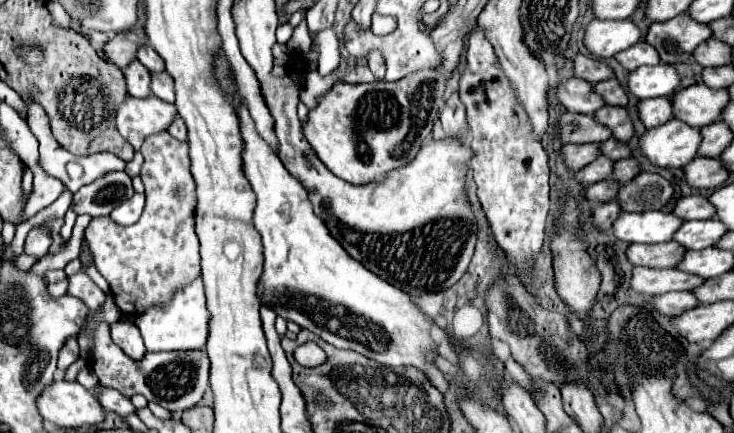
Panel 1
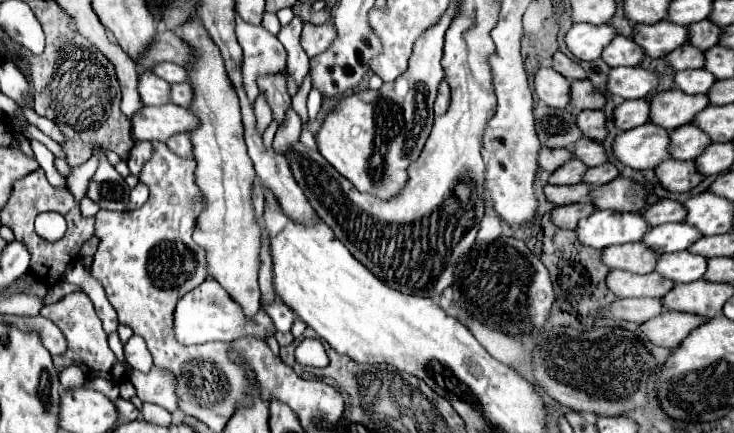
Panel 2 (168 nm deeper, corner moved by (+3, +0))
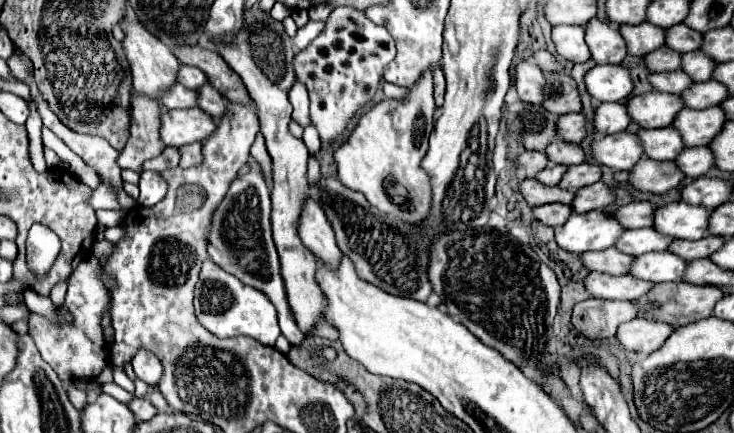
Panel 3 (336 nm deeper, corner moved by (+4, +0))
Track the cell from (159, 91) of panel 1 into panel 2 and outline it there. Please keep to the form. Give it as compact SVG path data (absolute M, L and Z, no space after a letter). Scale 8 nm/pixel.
M187 82L171 84L171 102L181 108L189 108L193 102L193 88L187 86Z

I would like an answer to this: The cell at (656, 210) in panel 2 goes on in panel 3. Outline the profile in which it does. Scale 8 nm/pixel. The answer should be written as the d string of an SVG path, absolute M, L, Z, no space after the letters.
M648 200L646 202L630 202L622 208L618 208L614 218L624 228L644 228L644 226L652 226L654 210L656 210L654 202L648 202Z

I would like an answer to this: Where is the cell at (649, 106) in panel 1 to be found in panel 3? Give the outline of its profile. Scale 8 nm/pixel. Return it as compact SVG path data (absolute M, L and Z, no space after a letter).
M608 102L608 104L600 104L596 108L594 114L594 126L600 134L616 134L628 128L628 124L632 122L626 104L622 102Z

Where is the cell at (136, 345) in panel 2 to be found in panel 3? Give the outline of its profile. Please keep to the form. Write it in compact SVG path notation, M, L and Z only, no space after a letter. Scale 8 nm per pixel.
M138 350L138 354L134 354L132 358L132 366L140 380L144 380L148 386L158 386L158 380L162 376L162 364L156 354L150 354L148 350Z

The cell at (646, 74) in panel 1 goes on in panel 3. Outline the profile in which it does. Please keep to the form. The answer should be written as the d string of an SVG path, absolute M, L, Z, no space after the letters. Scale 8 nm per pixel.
M594 66L588 70L586 90L598 102L622 102L632 96L634 82L624 66Z

